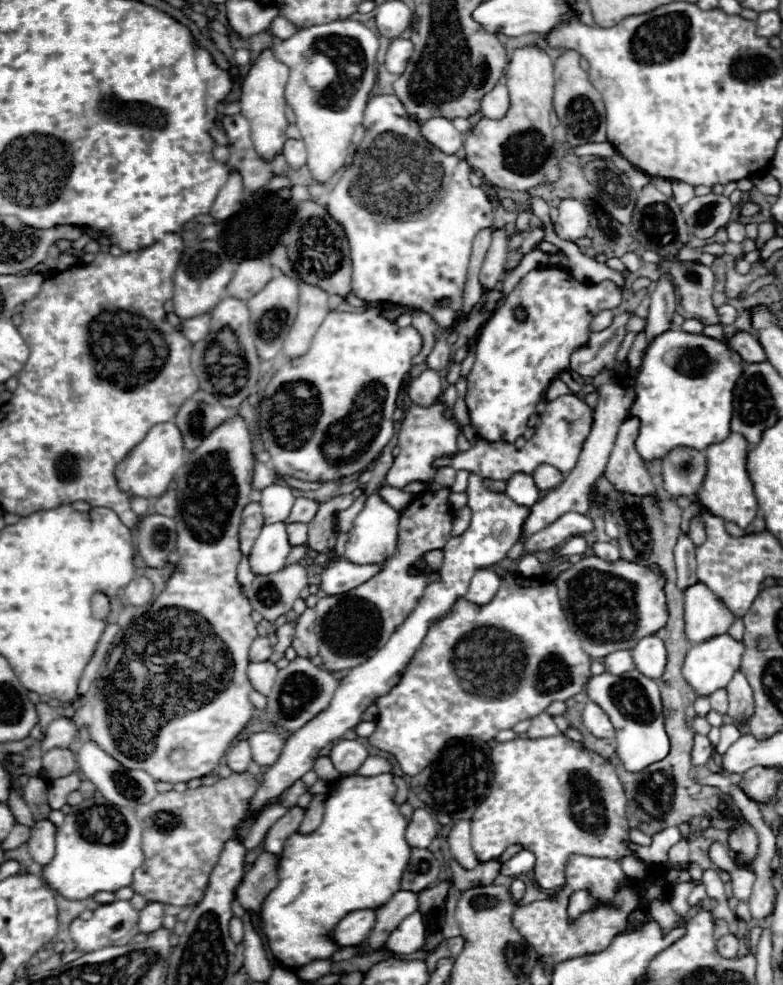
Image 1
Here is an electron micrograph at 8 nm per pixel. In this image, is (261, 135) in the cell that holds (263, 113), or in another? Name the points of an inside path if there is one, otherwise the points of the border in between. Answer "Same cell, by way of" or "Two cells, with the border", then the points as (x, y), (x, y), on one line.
Same cell, by way of (259, 124)

